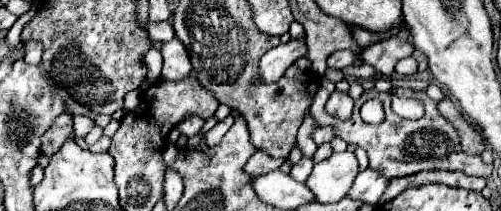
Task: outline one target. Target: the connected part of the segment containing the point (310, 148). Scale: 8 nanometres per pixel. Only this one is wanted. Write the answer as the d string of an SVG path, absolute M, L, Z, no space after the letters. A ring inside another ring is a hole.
M307 114L303 126L299 128L299 150L303 152L303 156L307 158L313 158L315 150L317 150L317 144L311 140L311 132L315 130L315 124L311 122L311 116Z

